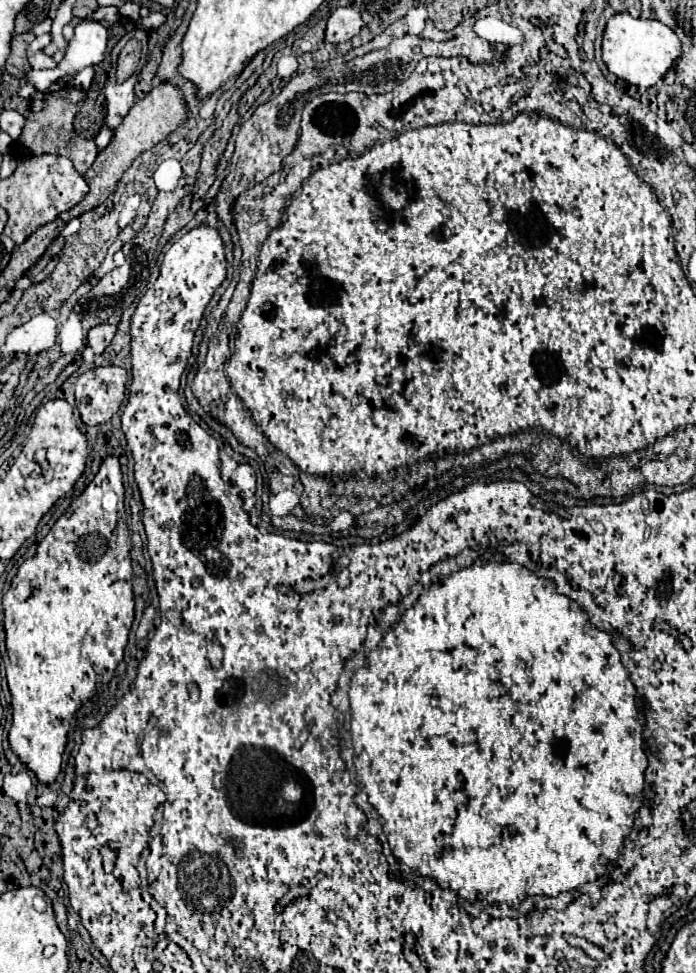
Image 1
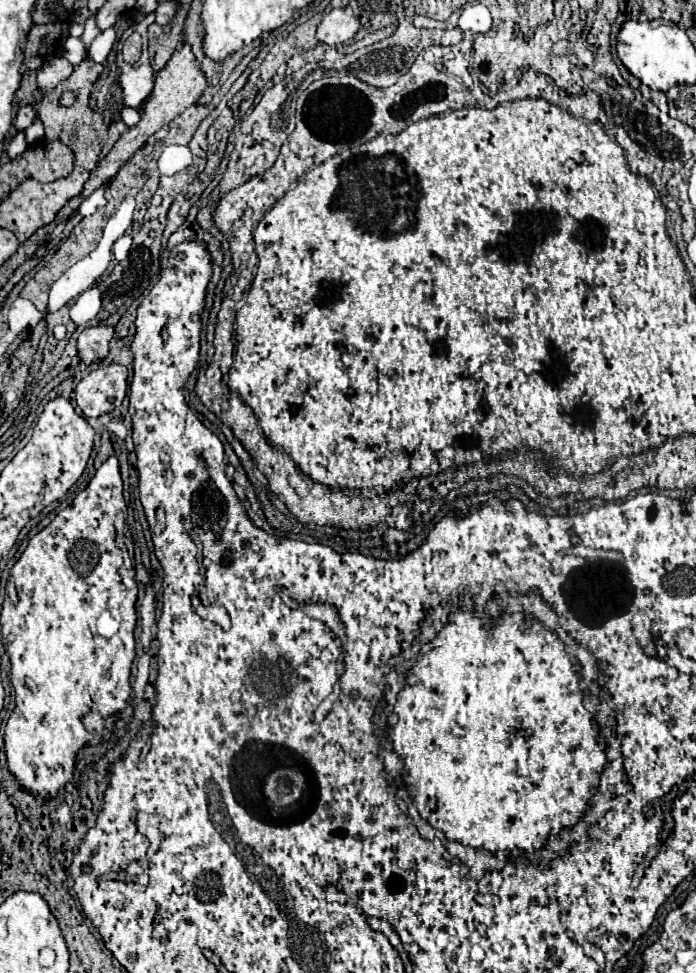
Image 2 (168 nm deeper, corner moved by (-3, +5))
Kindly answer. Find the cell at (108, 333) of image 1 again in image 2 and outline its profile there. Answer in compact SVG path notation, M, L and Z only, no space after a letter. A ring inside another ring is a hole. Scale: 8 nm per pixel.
M95 326L87 328L81 332L77 338L77 350L79 358L83 364L93 364L95 360L101 360L109 352L109 340L113 338L113 328L111 326Z

